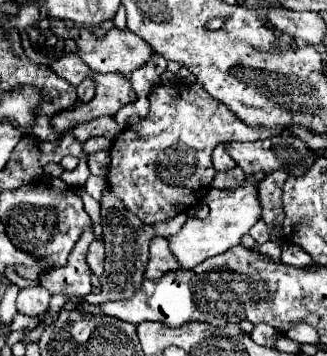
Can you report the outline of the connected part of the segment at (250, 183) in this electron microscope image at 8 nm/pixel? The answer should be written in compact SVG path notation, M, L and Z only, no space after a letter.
M269 173L245 175L237 189L213 189L205 195L205 203L209 205L209 215L205 219L191 217L177 235L169 237L169 247L173 255L179 259L181 267L195 267L209 257L225 253L233 245L241 243L241 237L249 233L249 229L261 219L261 203L257 195L257 183L263 181Z

